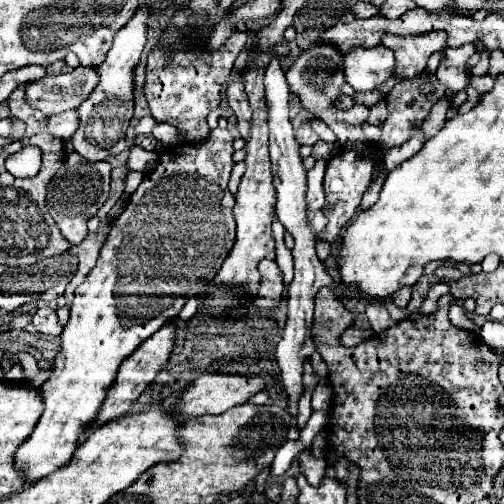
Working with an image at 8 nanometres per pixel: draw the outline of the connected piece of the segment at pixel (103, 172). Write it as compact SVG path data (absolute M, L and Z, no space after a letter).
M70 153L62 169L58 169L56 177L50 181L46 191L46 207L48 207L48 213L54 217L62 237L66 237L70 245L78 245L88 235L86 221L94 217L96 211L106 201L110 191L110 169L112 167L106 161L94 163L94 161L82 159L78 153Z

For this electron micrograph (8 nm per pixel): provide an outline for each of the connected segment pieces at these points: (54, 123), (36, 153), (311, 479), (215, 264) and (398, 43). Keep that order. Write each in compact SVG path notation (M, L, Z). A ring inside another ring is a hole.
M66 111L66 113L52 115L48 127L50 127L52 135L68 141L78 129L78 111Z
M32 145L20 149L18 153L6 159L6 169L18 178L35 176L41 167L42 152L40 148Z
M304 449L298 455L298 461L300 461L300 471L306 477L306 481L310 485L318 487L324 479L324 473L326 473L326 459L318 459L318 457L312 455L310 449Z
M218 127L218 129L212 131L212 137L210 137L210 141L208 141L206 145L198 145L198 147L178 145L178 147L166 149L166 151L160 155L156 169L154 169L154 171L148 171L148 173L144 175L144 181L140 183L140 187L130 195L130 199L128 199L128 203L126 203L122 215L120 215L118 219L112 221L110 233L108 233L108 237L106 237L106 241L104 241L104 245L102 245L102 249L100 249L100 257L98 257L96 267L86 275L84 283L76 289L76 295L74 295L72 307L70 307L70 319L68 319L68 323L66 323L66 327L64 327L64 331L62 331L62 337L60 337L60 339L62 339L60 355L56 355L54 365L52 365L52 373L50 373L50 377L46 379L46 383L40 387L40 391L42 391L42 401L44 401L44 413L42 413L42 417L38 419L38 423L36 423L34 431L30 433L30 437L28 437L28 439L18 447L18 451L14 453L14 465L24 473L24 481L26 481L28 485L34 483L34 481L38 481L38 479L42 479L42 477L46 477L48 473L60 469L62 465L68 465L68 463L70 463L70 457L74 455L76 447L82 443L82 437L84 437L86 427L92 425L92 423L96 421L98 409L102 407L102 401L104 401L104 397L106 397L106 391L112 387L112 383L114 383L114 379L116 379L116 371L118 371L120 363L122 363L128 355L132 355L132 353L140 347L140 343L144 343L150 335L154 335L166 321L170 321L172 317L176 317L176 315L180 313L180 309L182 309L182 307L176 307L176 305L174 305L172 311L144 311L144 309L142 309L142 313L126 313L126 311L132 311L132 307L136 307L134 311L138 311L140 307L138 307L138 305L124 303L122 299L124 299L124 297L166 297L166 295L168 295L168 297L196 297L196 295L202 295L202 293L204 293L204 285L184 285L184 287L180 287L180 283L182 283L182 281L202 281L202 283L208 283L208 281L218 273L218 269L222 267L224 259L228 257L228 253L230 253L230 249L232 249L232 245L234 245L234 235L236 235L236 223L234 223L234 215L232 215L234 195L228 191L228 177L230 177L230 171L232 171L232 165L234 165L234 161L232 161L232 153L234 153L232 143L234 143L232 133L230 133L228 129L220 129L220 127Z
M428 33L416 37L396 37L384 35L382 45L394 51L396 67L394 77L398 79L412 79L426 69L426 61L432 53L446 47L446 33Z

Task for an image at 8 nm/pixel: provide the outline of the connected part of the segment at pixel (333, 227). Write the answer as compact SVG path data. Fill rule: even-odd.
M338 151L326 167L324 173L324 191L326 191L326 205L324 205L324 215L328 219L328 225L324 227L324 231L318 233L318 239L334 243L338 239L338 235L342 233L342 229L346 227L346 223L356 215L360 201L364 193L372 181L372 173L374 173L374 161L372 159L360 159L356 155L356 151Z

